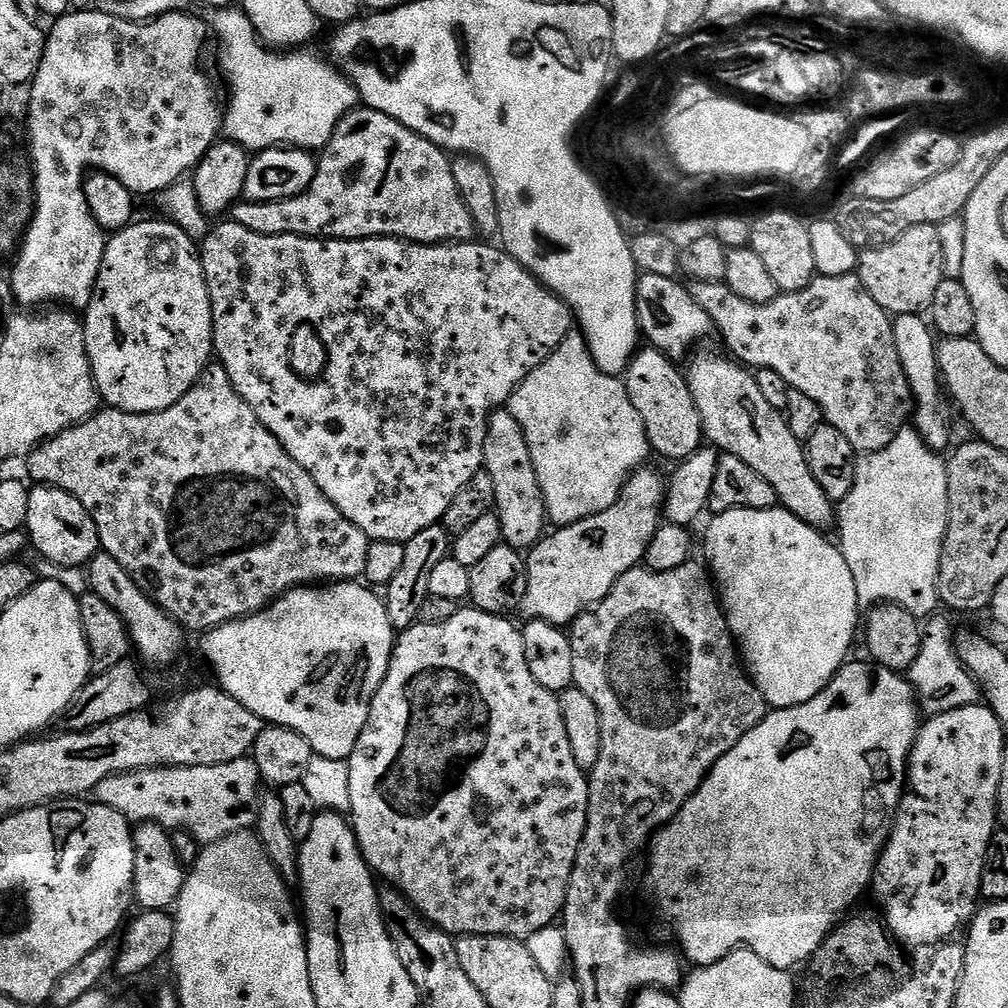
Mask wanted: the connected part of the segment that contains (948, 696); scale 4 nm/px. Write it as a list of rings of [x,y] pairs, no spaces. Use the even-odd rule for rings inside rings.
[[[929,619],[923,625],[920,653],[906,673],[919,707],[923,711],[925,708],[929,717],[936,716],[939,712],[965,708],[977,703],[982,696],[979,683],[968,673],[964,663],[960,660],[957,645],[955,643],[952,645],[951,630],[942,621],[936,619]]]

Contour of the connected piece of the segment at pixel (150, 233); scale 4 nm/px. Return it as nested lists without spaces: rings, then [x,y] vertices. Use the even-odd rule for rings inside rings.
[[[167,218],[160,220],[144,220],[133,222],[121,232],[109,235],[104,246],[104,257],[100,273],[96,279],[96,289],[92,292],[92,301],[88,304],[82,316],[84,325],[84,337],[86,348],[92,367],[92,376],[96,379],[96,390],[100,393],[103,403],[111,408],[117,408],[123,412],[161,412],[178,402],[186,390],[194,386],[194,382],[208,367],[214,356],[212,343],[212,303],[208,293],[208,283],[204,277],[204,267],[198,255],[198,244],[191,236],[187,236],[183,230]]]

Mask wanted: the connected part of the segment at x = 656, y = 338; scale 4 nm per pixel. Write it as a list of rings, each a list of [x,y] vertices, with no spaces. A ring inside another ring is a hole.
[[[643,273],[636,281],[636,321],[640,323],[643,339],[669,358],[687,357],[697,347],[695,344],[699,340],[706,339],[714,332],[712,321],[702,306],[698,306],[691,291],[687,287],[683,288],[678,281],[673,277],[659,277],[652,273]]]

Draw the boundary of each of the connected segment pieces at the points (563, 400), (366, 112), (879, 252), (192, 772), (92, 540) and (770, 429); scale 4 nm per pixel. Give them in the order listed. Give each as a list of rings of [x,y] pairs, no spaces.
[[[579,330],[568,332],[566,338],[562,338],[554,354],[550,354],[550,358],[546,358],[546,362],[542,362],[542,366],[538,366],[538,370],[531,372],[518,390],[514,390],[506,408],[518,418],[518,426],[522,426],[544,499],[544,510],[553,525],[573,524],[594,514],[602,514],[602,510],[610,510],[610,506],[618,502],[629,476],[650,456],[644,419],[638,410],[634,410],[634,402],[630,402],[623,379],[608,376],[596,365],[584,333]]]
[[[367,106],[353,107],[341,116],[336,127],[336,135],[319,153],[314,182],[310,182],[310,186],[301,196],[275,200],[274,202],[241,202],[232,209],[230,216],[235,223],[241,224],[246,230],[257,232],[263,236],[290,234],[291,236],[324,237],[329,240],[365,240],[375,236],[392,236],[396,240],[407,240],[409,244],[446,244],[449,242],[471,241],[473,239],[472,232],[475,233],[477,231],[477,226],[472,220],[470,210],[458,190],[458,182],[454,182],[452,160],[449,153],[438,145],[431,144],[425,136],[420,136],[417,132],[411,132],[406,125],[399,124],[394,118],[390,118],[386,114]]]
[[[937,225],[914,226],[902,238],[881,248],[869,248],[858,256],[858,275],[862,286],[893,317],[923,313],[931,305],[934,290],[945,280],[942,241]]]
[[[253,757],[218,766],[140,768],[103,779],[95,799],[122,814],[132,824],[155,823],[168,832],[180,830],[207,846],[255,825],[262,777]]]
[[[36,486],[28,493],[26,531],[31,547],[60,568],[83,569],[101,551],[100,535],[92,515],[70,493],[61,488]]]
[[[723,351],[699,352],[687,361],[686,379],[694,406],[698,406],[704,440],[721,453],[742,458],[750,470],[758,470],[774,486],[777,501],[802,522],[817,530],[828,530],[824,528],[831,524],[833,527],[838,520],[837,509],[818,486],[814,474],[810,474],[804,444],[794,438],[785,413],[768,401],[767,394],[752,377],[755,375],[731,355]]]

